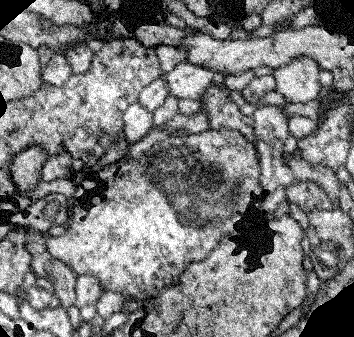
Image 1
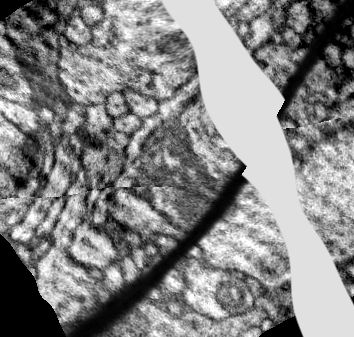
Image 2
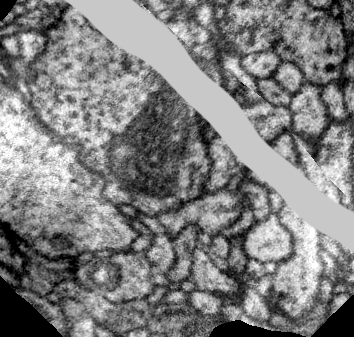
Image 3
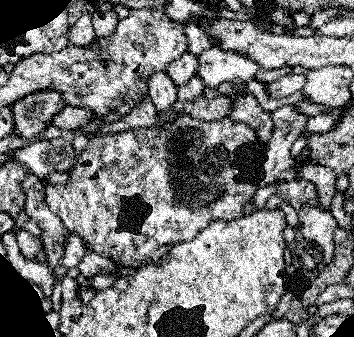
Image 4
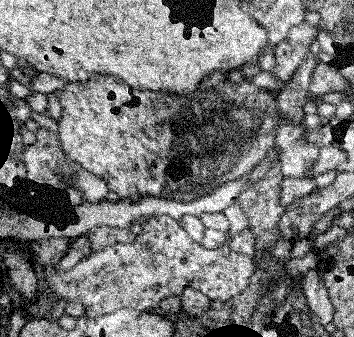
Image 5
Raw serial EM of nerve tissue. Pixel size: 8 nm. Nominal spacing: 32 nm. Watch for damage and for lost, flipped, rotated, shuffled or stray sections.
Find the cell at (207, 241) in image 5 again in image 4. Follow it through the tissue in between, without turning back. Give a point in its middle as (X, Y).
(179, 72)

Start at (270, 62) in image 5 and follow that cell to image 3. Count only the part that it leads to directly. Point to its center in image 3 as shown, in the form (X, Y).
(143, 243)

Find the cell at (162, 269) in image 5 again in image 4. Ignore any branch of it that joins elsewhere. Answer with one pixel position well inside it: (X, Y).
(100, 76)

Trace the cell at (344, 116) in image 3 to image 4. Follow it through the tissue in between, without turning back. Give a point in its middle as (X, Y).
(200, 38)

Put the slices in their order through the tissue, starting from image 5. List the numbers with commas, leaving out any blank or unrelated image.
5, 2, 3, 1, 4

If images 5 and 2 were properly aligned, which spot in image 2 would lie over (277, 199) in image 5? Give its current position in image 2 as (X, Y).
(88, 169)

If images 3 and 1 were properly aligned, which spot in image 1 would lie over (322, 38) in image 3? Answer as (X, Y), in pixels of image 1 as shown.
(121, 60)

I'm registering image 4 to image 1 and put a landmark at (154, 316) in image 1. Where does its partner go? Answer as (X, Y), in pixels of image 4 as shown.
(135, 285)

